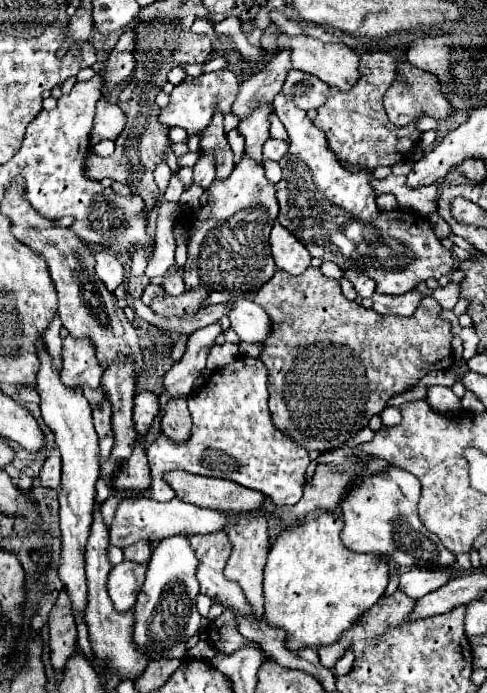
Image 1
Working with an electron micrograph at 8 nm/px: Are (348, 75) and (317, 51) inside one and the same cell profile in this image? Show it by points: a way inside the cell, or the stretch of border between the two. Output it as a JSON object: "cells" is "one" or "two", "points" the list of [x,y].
{"cells":"one","points":[[331,68]]}

